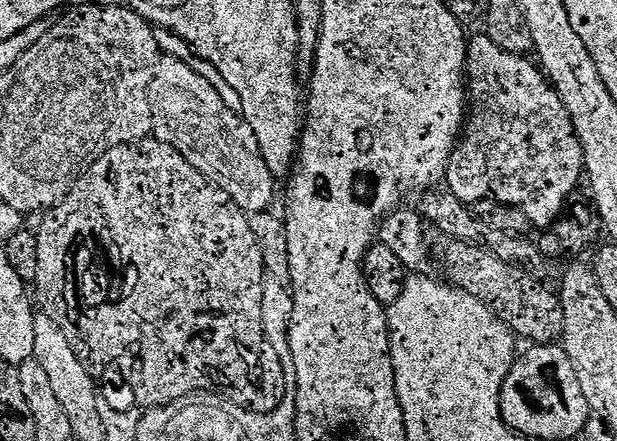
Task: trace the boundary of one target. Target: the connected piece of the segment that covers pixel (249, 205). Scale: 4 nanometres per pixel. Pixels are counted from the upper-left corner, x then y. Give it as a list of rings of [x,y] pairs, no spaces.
[[[164,56],[159,66],[156,68],[156,77],[152,80],[152,130],[155,139],[161,140],[163,144],[170,145],[174,150],[178,150],[186,158],[186,162],[190,162],[190,166],[194,166],[194,170],[201,172],[212,184],[217,184],[226,194],[230,194],[230,198],[235,202],[243,212],[267,212],[273,207],[272,199],[276,196],[277,181],[270,174],[270,166],[266,166],[266,158],[262,158],[262,150],[258,146],[258,138],[254,138],[254,130],[250,130],[250,126],[244,121],[243,115],[235,107],[228,105],[229,101],[221,96],[214,86],[210,86],[210,82],[206,82],[206,78],[202,78],[202,74],[194,71],[191,64],[182,62],[173,56]]]

